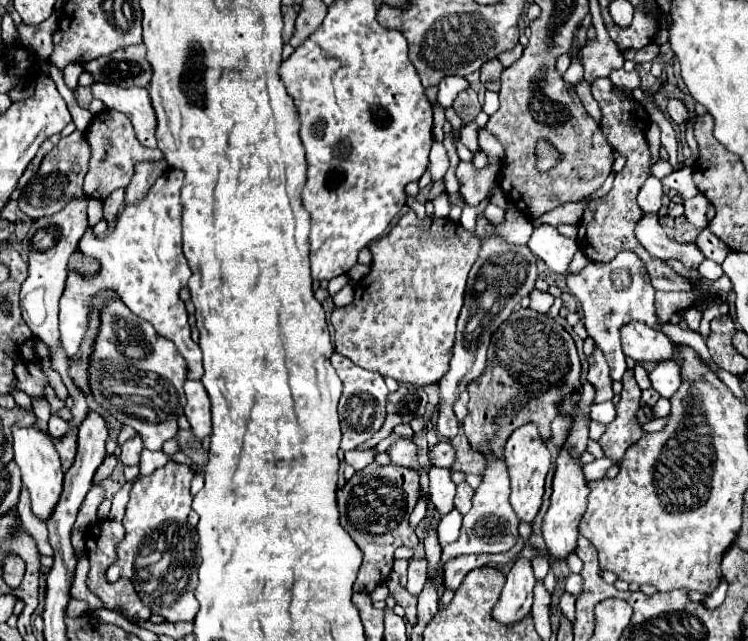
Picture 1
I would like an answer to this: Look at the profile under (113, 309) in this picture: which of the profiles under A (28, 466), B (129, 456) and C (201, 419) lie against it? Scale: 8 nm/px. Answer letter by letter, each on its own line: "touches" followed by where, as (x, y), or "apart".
A: apart
B: touches (141, 439)
C: touches (185, 396)

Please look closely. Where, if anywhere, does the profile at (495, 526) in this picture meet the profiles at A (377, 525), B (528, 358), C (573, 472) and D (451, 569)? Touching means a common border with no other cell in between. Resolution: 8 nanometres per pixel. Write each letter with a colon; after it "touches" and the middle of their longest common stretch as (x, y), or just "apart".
A: apart
B: touches (493, 452)
C: apart
D: touches (460, 556)

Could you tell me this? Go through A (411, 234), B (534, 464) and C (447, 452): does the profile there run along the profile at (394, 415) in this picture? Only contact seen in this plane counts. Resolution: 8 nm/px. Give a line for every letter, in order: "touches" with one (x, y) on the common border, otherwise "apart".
A: touches (411, 383)
B: apart
C: apart

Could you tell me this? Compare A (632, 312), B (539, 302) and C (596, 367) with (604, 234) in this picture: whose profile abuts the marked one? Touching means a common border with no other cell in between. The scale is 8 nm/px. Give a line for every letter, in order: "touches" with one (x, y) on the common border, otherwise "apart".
A: touches (637, 256)
B: apart
C: apart

